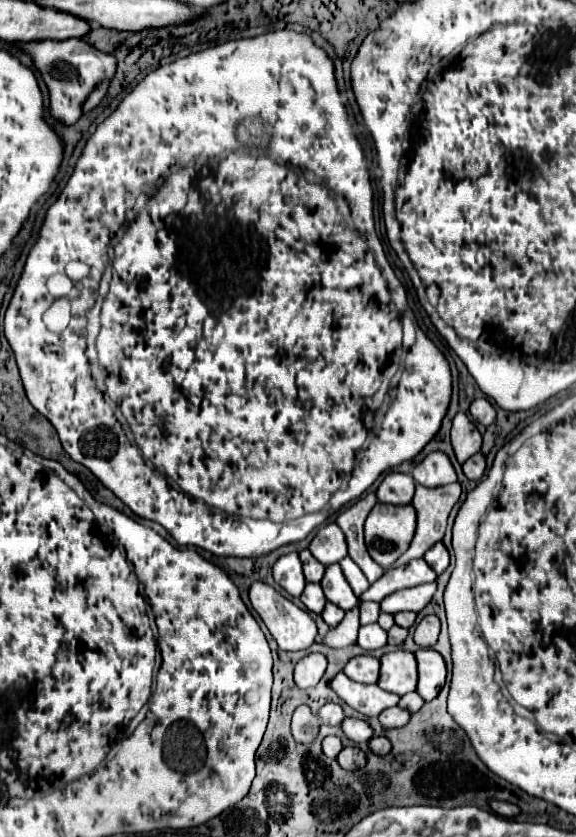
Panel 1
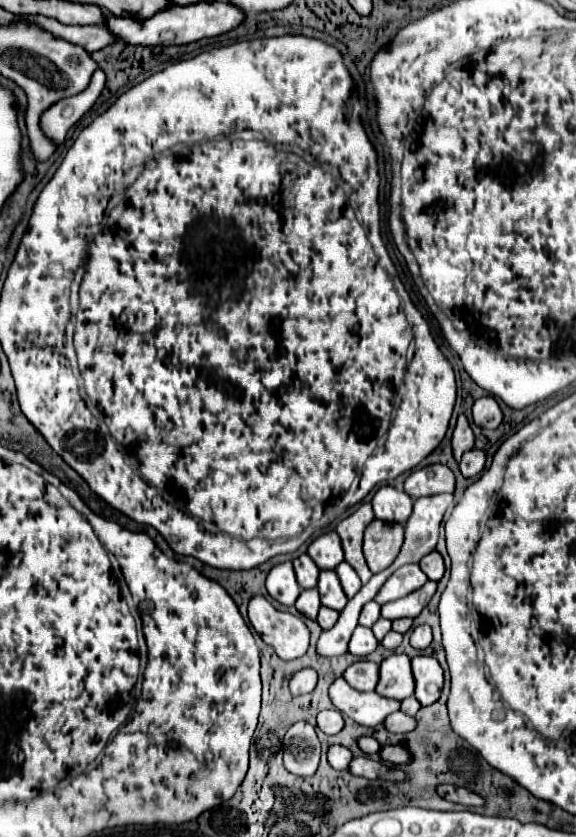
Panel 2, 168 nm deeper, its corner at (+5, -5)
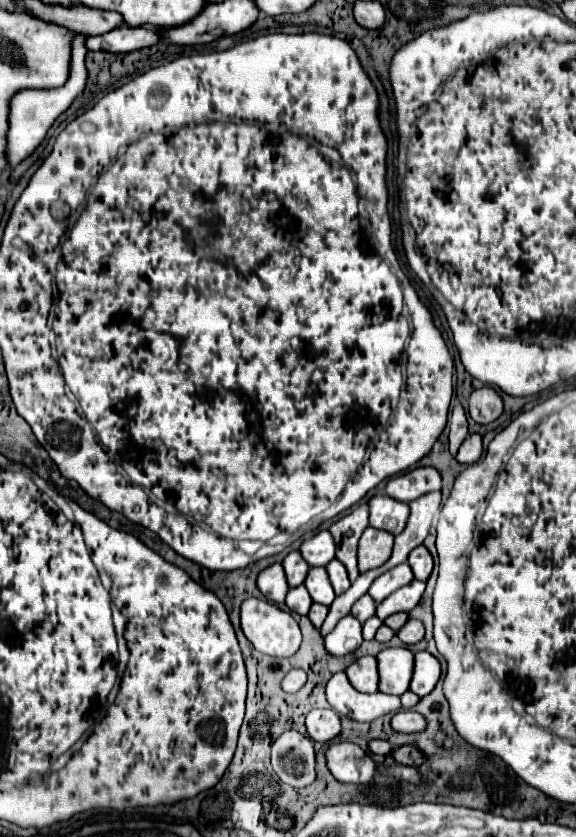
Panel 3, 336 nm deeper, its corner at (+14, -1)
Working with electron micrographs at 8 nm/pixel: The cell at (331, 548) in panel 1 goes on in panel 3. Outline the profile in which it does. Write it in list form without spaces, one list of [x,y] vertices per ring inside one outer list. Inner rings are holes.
[[[327,530],[317,532],[301,544],[301,556],[309,566],[327,566],[335,558],[335,542]]]

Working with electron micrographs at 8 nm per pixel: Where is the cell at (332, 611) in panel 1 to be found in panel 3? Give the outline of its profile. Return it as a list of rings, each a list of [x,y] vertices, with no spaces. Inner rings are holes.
[[[313,604],[313,606],[311,606],[311,610],[309,610],[309,620],[313,622],[315,628],[321,628],[325,616],[327,616],[327,606],[323,606],[323,604]]]

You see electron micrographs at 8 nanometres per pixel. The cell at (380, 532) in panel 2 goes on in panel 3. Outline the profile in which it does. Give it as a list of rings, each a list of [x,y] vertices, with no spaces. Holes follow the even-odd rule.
[[[367,528],[359,540],[359,572],[373,570],[385,564],[391,556],[393,536],[385,530]]]

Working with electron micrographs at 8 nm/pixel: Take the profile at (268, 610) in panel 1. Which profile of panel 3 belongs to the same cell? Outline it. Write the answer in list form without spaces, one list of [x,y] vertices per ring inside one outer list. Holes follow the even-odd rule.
[[[249,598],[241,604],[241,628],[257,652],[273,658],[289,658],[299,650],[301,644],[301,630],[295,618],[267,600]]]

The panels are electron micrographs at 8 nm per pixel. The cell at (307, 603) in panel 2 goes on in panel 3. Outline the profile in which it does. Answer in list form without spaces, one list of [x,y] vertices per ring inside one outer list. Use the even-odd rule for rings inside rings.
[[[297,586],[297,588],[291,588],[289,590],[285,604],[293,612],[297,612],[297,614],[307,614],[309,612],[309,606],[313,604],[313,600],[311,600],[311,596],[309,596],[309,592],[307,592],[305,586]]]

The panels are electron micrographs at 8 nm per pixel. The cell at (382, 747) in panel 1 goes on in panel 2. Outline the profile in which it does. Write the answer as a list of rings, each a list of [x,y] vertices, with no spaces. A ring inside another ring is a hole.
[[[382,746],[378,754],[384,762],[390,762],[390,764],[406,764],[410,760],[410,754],[404,746]]]

